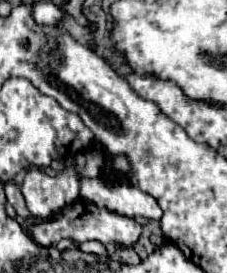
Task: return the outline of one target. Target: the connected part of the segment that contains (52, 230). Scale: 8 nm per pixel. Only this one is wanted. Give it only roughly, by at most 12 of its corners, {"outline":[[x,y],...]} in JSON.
{"outline":[[78,200],[32,226],[34,242],[98,240],[132,248],[134,218]]}

